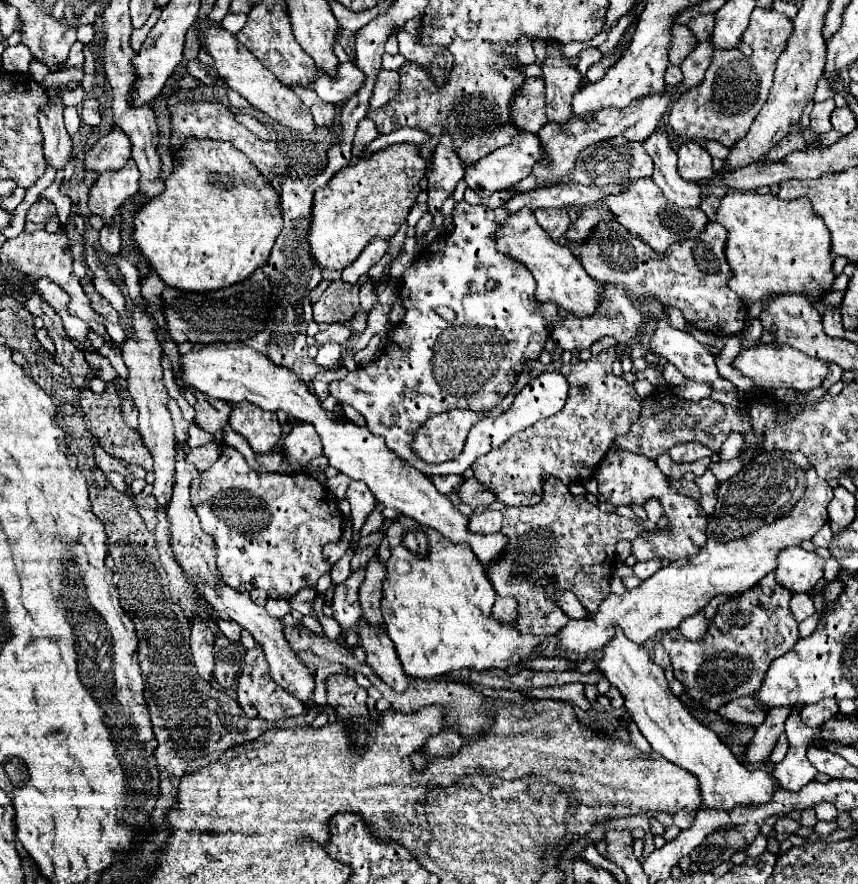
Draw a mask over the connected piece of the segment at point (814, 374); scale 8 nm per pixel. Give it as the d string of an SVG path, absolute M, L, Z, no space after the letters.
M776 342L772 344L760 344L754 348L746 348L742 350L734 362L732 368L740 370L744 376L748 376L758 388L796 388L796 390L812 390L818 388L820 382L826 378L828 374L828 364L822 360L814 360L808 358L806 354L802 354L800 350L794 350L792 346L778 346Z

